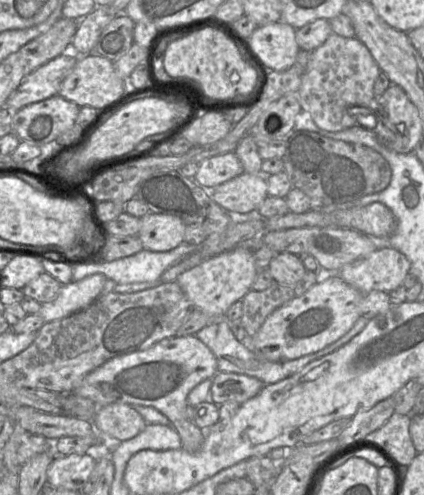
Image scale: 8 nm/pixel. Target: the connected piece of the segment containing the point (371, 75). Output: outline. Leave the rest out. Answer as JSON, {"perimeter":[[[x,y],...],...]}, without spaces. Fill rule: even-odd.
{"perimeter":[[[331,33],[327,40],[312,51],[302,75],[297,95],[301,108],[308,112],[321,129],[339,132],[357,125],[344,125],[344,110],[358,105],[372,109],[377,118],[377,98],[374,83],[381,70],[368,48],[356,37],[345,38]]]}

